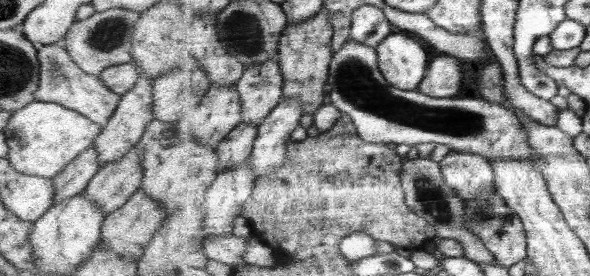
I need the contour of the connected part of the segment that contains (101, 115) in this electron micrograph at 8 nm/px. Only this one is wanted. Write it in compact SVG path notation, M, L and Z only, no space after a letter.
M50 44L37 46L39 63L39 84L34 92L36 101L57 103L68 109L77 111L80 115L97 123L102 129L120 101L121 95L114 93L102 83L98 76L82 71L75 61L72 61L67 49L62 45Z

